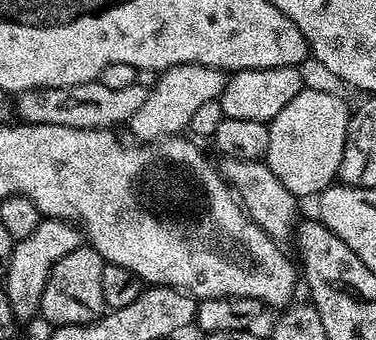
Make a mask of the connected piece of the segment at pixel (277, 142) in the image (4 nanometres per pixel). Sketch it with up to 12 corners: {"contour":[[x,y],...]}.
{"contour":[[304,88],[268,123],[264,161],[305,200],[338,178],[351,113]]}

